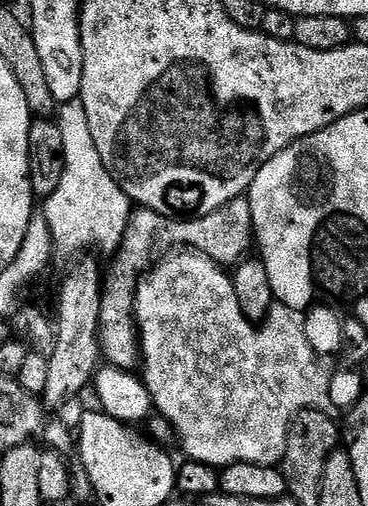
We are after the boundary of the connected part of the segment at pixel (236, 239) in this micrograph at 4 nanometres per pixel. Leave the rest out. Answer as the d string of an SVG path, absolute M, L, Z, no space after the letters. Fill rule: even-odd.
M249 198L233 199L228 205L199 219L169 219L147 207L130 212L130 223L113 256L114 264L104 279L102 288L102 321L100 324L100 355L109 366L133 372L140 363L138 324L134 321L134 295L138 280L167 253L189 249L207 255L214 263L230 269L251 254L255 246L254 222Z

